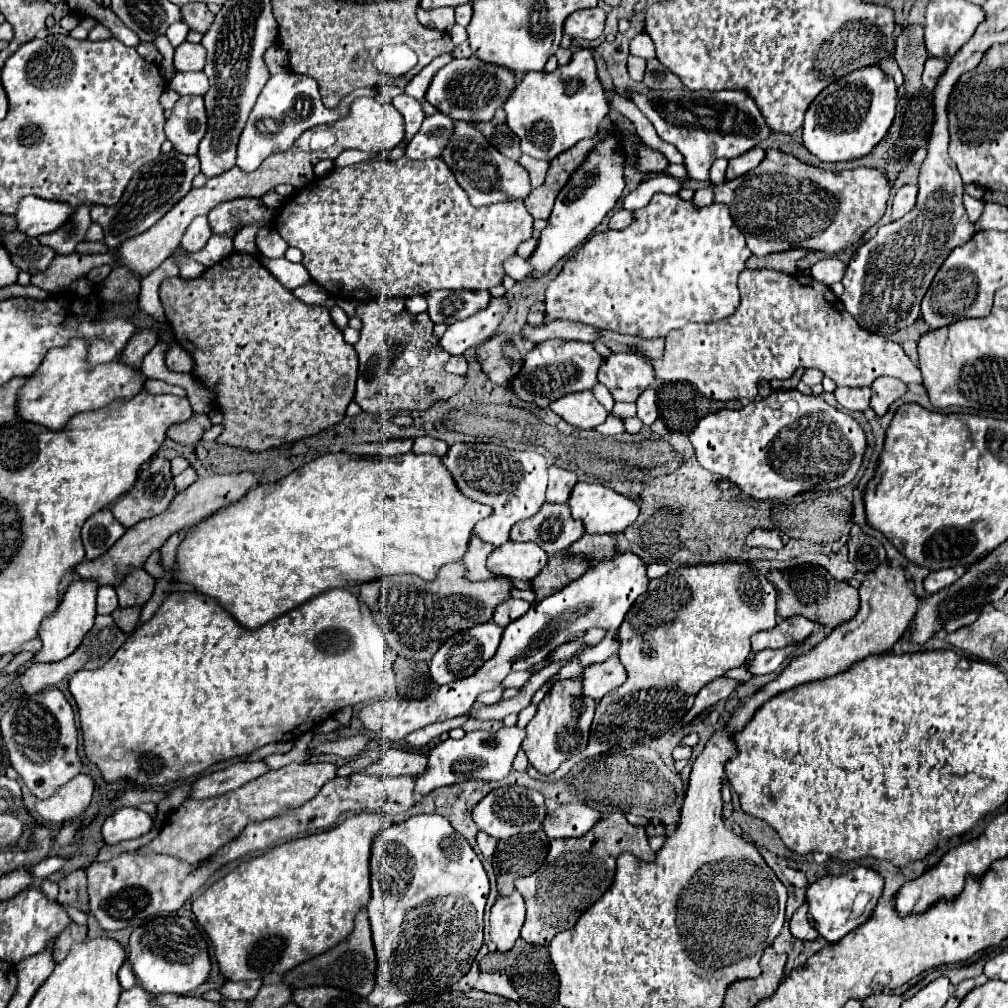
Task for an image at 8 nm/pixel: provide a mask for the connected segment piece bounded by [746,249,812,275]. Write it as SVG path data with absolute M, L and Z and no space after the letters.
M790 249L790 251L782 251L782 253L772 253L772 255L764 255L764 257L756 257L752 255L746 263L748 269L774 269L774 271L782 271L782 273L796 273L796 261L800 257L804 257L806 253L812 253L808 249Z

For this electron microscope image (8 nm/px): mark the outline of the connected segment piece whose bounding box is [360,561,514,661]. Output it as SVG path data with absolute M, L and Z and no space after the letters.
M456 561L444 565L434 581L422 581L416 575L380 577L364 583L360 595L370 607L376 623L384 629L388 647L394 649L396 655L410 661L430 661L452 633L490 621L496 607L510 599L510 589L514 589L514 585L500 577L484 581L466 579L464 563Z

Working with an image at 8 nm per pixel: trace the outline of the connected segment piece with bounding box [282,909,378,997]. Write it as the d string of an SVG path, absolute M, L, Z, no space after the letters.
M362 909L354 919L354 931L342 943L338 943L334 949L330 949L318 957L312 957L308 961L300 963L298 967L290 969L288 973L282 975L282 983L288 985L290 989L336 985L340 989L348 989L352 993L358 993L360 997L366 997L372 993L372 989L376 985L376 969L378 969L378 961L376 961L376 951L374 951L374 941L372 941L372 929L370 929L366 909Z

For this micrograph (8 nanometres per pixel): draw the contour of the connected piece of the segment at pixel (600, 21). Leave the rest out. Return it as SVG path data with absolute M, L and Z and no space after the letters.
M600 7L594 9L580 9L564 21L564 33L570 37L582 37L582 39L598 39L604 29L606 13Z

